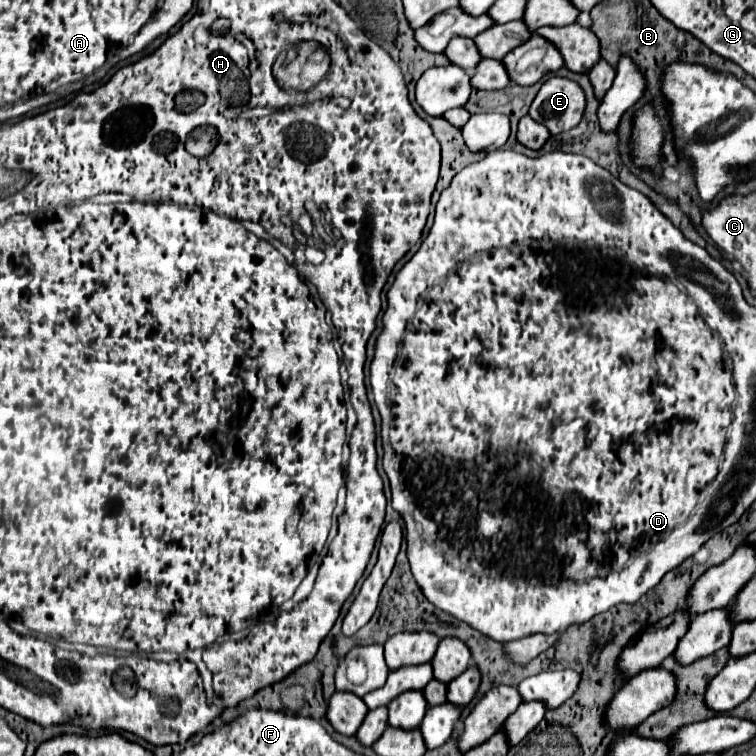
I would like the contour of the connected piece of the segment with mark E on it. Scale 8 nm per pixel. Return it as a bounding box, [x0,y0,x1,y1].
[529,76,585,136]

